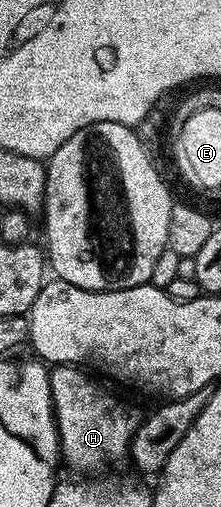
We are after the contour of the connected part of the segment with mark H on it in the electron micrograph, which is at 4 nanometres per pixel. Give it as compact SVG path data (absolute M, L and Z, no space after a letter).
M58 364L47 373L48 385L52 388L52 406L54 409L54 428L58 433L58 452L76 472L96 472L115 460L129 455L132 439L142 421L142 412L123 404L108 388L103 388L83 367L75 364Z

